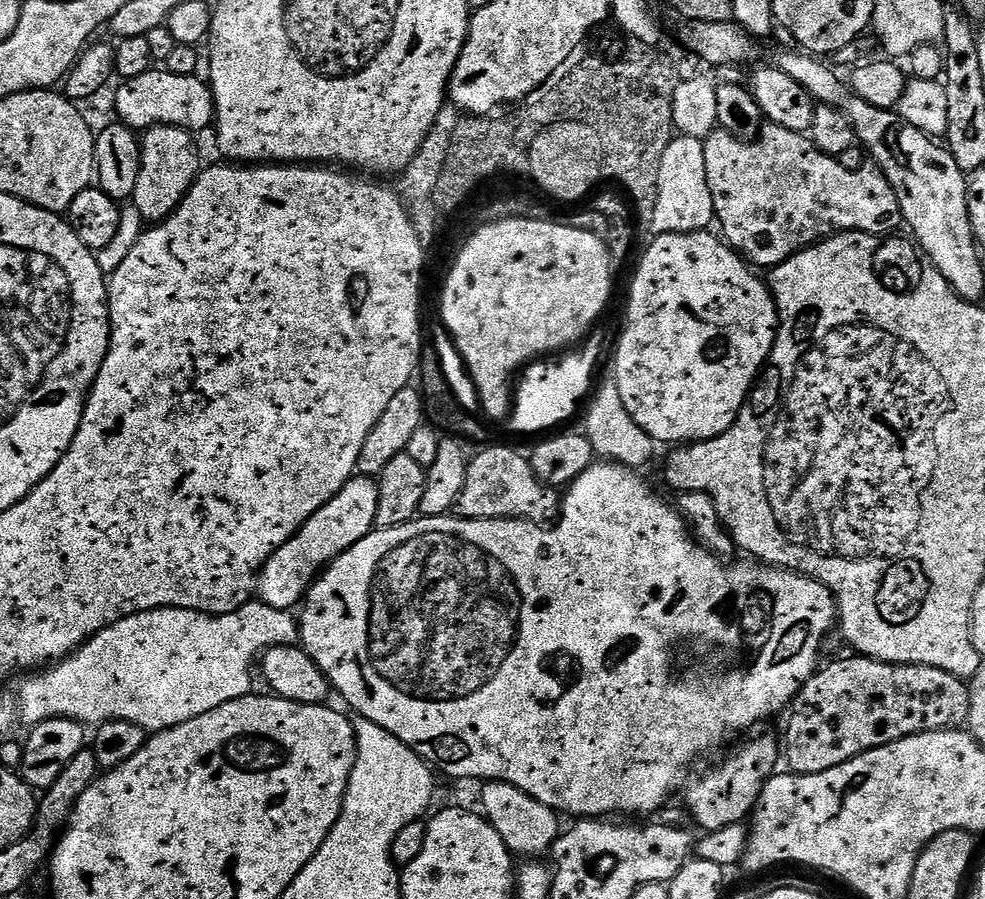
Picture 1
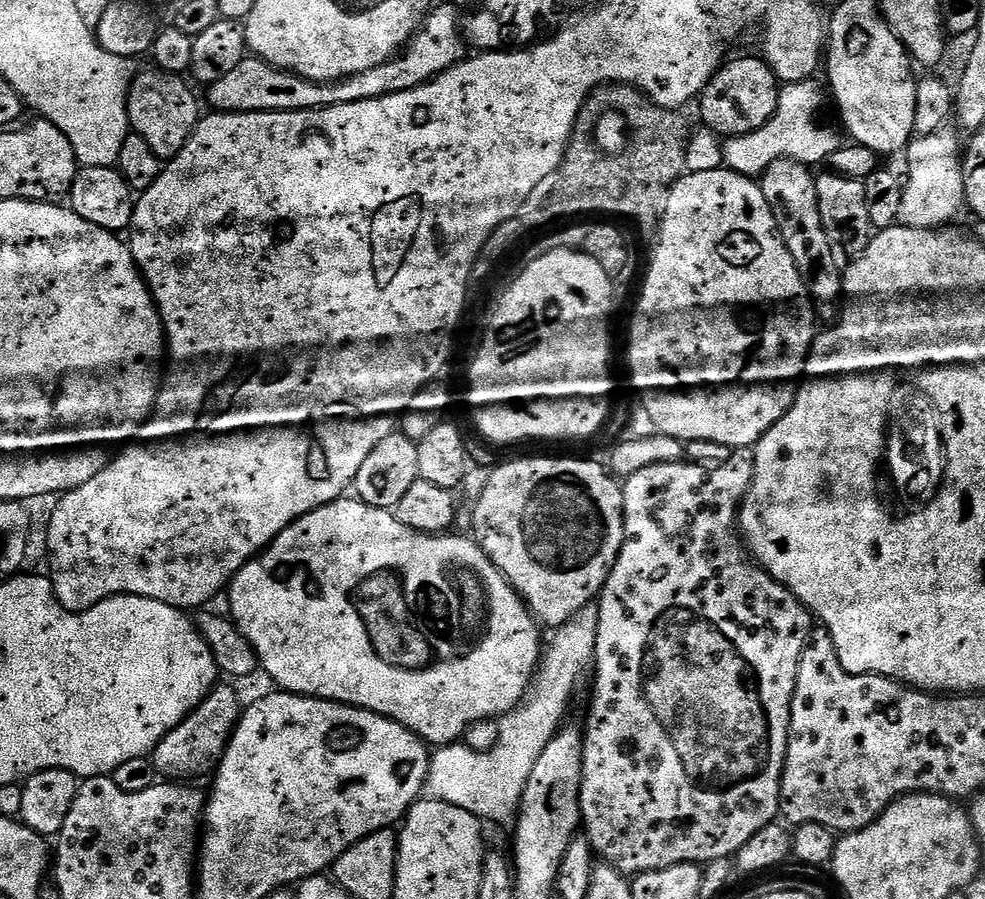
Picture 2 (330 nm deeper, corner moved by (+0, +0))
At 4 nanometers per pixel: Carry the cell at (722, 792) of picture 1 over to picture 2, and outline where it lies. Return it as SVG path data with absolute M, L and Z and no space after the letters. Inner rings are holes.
M736 450L729 456L732 457L725 464L718 465L717 468L703 468L700 464L686 464L687 462L650 465L646 469L642 469L628 479L625 479L622 484L624 489L624 534L626 539L622 550L618 554L618 558L614 562L614 566L610 570L610 574L606 578L604 591L598 597L600 617L598 618L598 638L596 639L596 658L594 661L594 676L596 672L596 681L592 684L592 705L588 708L588 725L583 725L582 728L584 765L582 766L582 782L580 783L580 818L583 835L587 836L593 853L603 863L618 869L625 878L635 878L644 872L653 872L654 870L666 870L670 866L678 866L679 864L698 864L703 866L715 860L726 860L735 857L736 853L742 850L742 846L746 846L746 842L750 842L750 838L754 838L754 834L758 834L758 830L762 830L767 824L773 823L780 816L780 779L784 773L784 759L788 749L788 727L790 726L790 714L792 713L792 695L796 689L798 666L804 653L804 647L808 645L808 641L814 631L814 617L789 588L777 582L759 564L750 559L749 553L742 543L741 533L738 531L738 509L742 503L742 497L747 494L748 488L752 484L752 475L754 474L756 462L753 453L748 450ZM667 656L672 660L676 660L676 668L672 664L664 664L664 659ZM644 688L664 688L664 697L661 698L660 704L662 707L668 708L669 733L664 729L663 722L656 717L656 712L652 709L651 702L644 697ZM671 735L681 736L684 740L692 740L692 776L688 773L688 768L684 765L684 760L680 757L680 752L676 749L676 744L672 741Z

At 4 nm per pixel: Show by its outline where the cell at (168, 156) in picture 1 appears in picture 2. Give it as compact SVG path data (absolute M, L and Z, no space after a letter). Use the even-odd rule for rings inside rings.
M141 71L132 81L132 88L128 92L128 123L131 131L143 138L146 146L150 146L161 161L167 162L184 149L201 119L202 111L196 105L195 94L180 81L183 79L179 75L151 71Z

